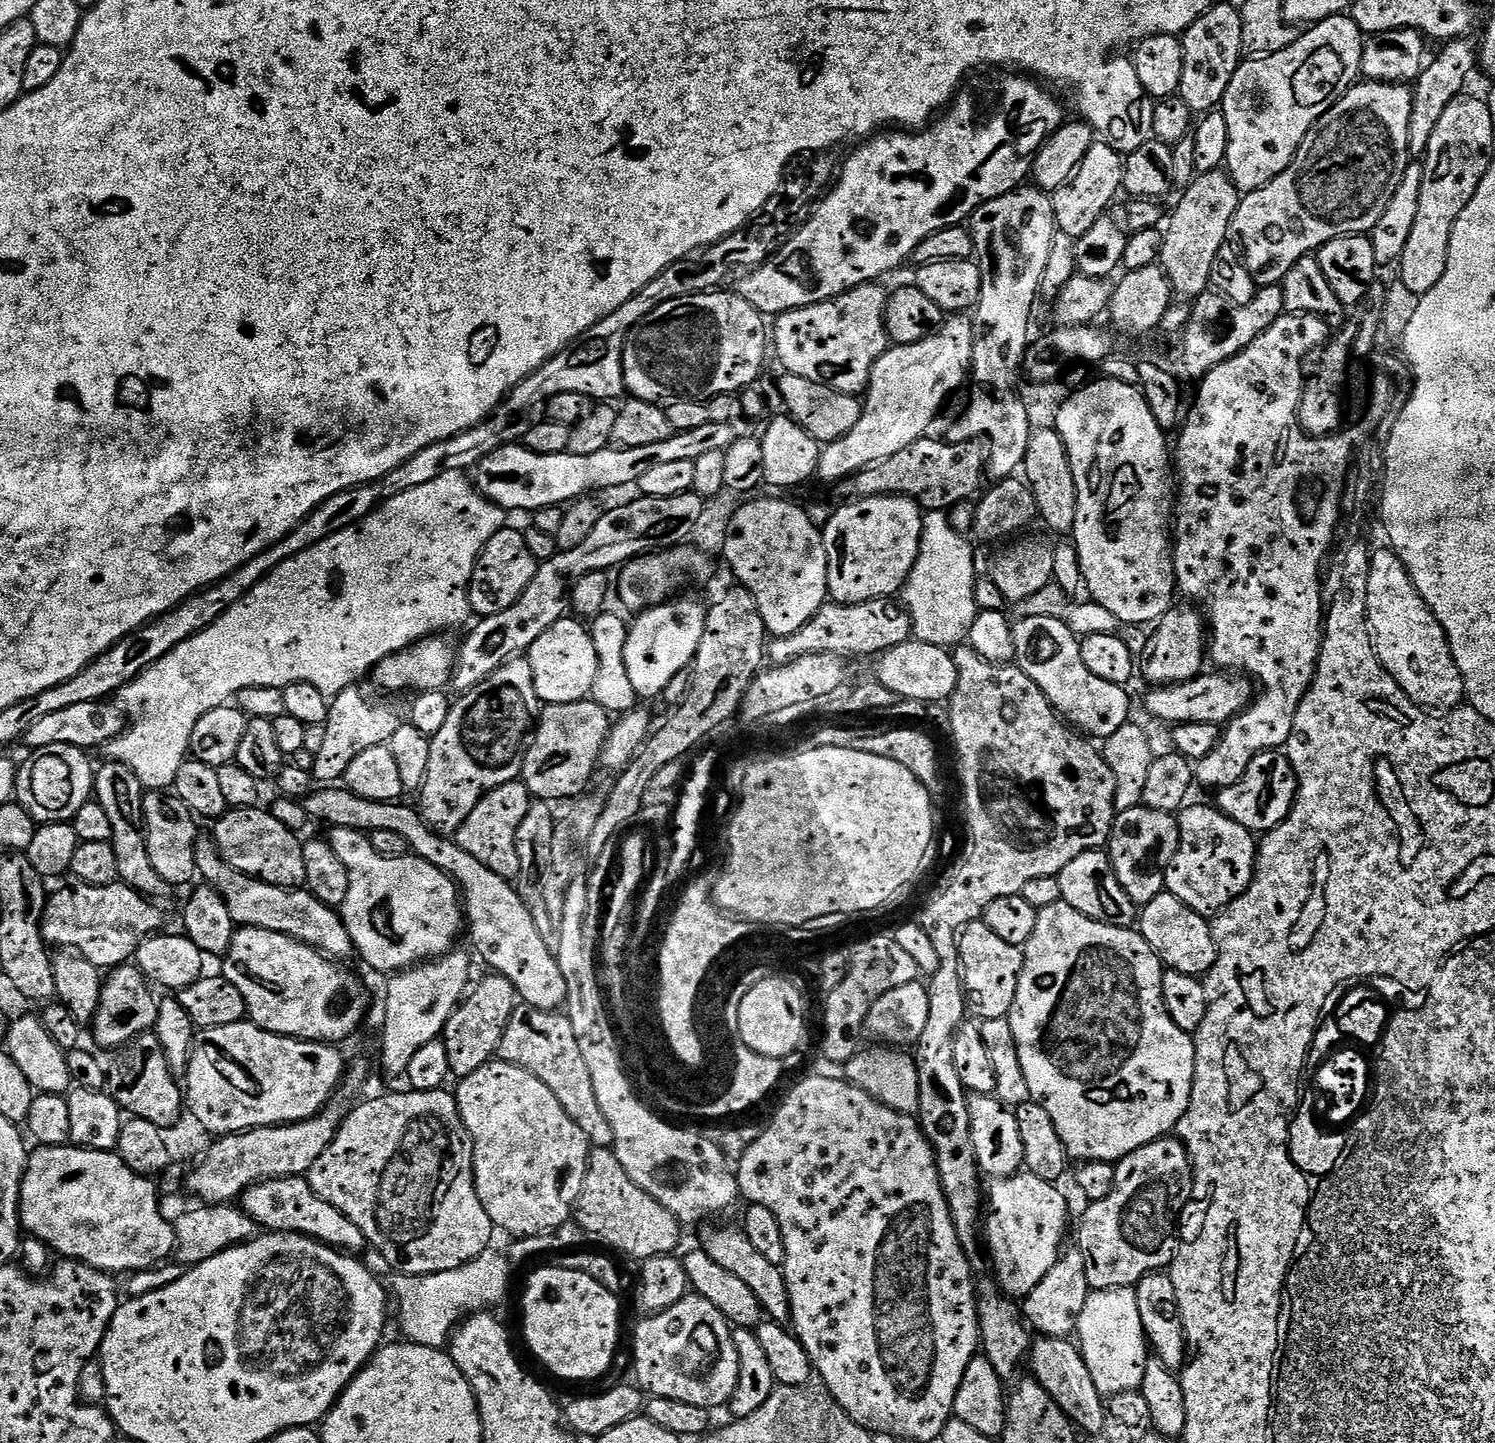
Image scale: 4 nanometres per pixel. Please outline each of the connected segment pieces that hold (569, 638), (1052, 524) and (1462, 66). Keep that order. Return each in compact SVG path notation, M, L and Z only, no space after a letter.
M565 618L554 622L542 638L528 647L526 658L534 674L534 690L541 705L565 704L587 700L592 695L594 678L598 673L598 653L591 640L589 629L576 618Z
M1048 428L1035 429L1027 448L1022 465L1025 481L1035 494L1035 502L1039 517L1047 526L1058 534L1071 533L1074 518L1077 516L1077 488L1067 448L1057 431Z
M1461 38L1450 40L1443 45L1444 48L1436 57L1429 59L1420 72L1420 77L1414 82L1412 88L1412 113L1410 114L1410 142L1408 151L1413 157L1423 157L1428 149L1430 134L1438 127L1438 122L1442 119L1442 113L1446 111L1446 106L1454 102L1465 91L1468 79L1472 76L1472 71L1478 68L1478 44L1472 38Z

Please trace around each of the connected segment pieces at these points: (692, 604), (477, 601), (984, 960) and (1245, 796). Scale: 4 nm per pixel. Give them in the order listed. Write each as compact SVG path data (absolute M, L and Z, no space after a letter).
M673 598L666 604L641 612L631 621L626 638L625 664L631 685L640 698L666 691L675 682L676 675L691 665L698 642L702 642L702 630L708 617L705 605L696 600L680 599Z
M505 526L501 532L494 534L494 538L490 538L490 542L486 542L474 566L474 574L468 587L473 613L483 618L502 614L502 610L510 610L510 606L514 606L514 602L522 598L526 586L530 586L537 567L538 561L527 545L525 533L520 528L518 530L512 526Z
M983 919L970 922L958 936L960 945L960 967L964 973L964 992L968 995L968 1011L977 1021L989 1020L990 1018L1005 1018L1014 1006L1014 994L1018 994L1018 978L1022 974L1024 965L1023 951L1003 938L998 938L990 926L986 926Z
M1283 751L1259 752L1234 786L1226 786L1215 793L1214 804L1226 818L1238 822L1238 826L1246 826L1253 834L1273 832L1296 805L1297 787L1296 771Z

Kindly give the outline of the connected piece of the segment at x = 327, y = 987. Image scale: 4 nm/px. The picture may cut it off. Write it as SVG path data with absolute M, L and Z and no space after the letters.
M237 927L227 956L223 957L222 975L242 993L248 1007L247 1019L259 1028L265 1028L279 1036L291 1036L298 1040L315 1040L335 1045L336 1040L352 1036L360 1028L368 1012L368 992L364 984L352 972L347 972L343 963L317 952L308 944L298 942L286 934L261 928Z

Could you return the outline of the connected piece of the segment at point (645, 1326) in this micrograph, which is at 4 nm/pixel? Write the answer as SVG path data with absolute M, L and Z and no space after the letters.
M689 1294L681 1298L678 1302L674 1302L674 1306L670 1306L666 1310L662 1310L656 1316L649 1316L641 1319L641 1324L636 1328L636 1337L632 1340L632 1356L636 1359L636 1377L635 1383L639 1385L645 1393L651 1394L653 1397L662 1399L676 1399L678 1402L690 1402L690 1406L702 1406L709 1410L723 1409L727 1405L728 1399L734 1394L734 1386L738 1386L738 1350L734 1350L734 1331L731 1324L718 1310L718 1306L713 1306L711 1302L706 1302L706 1298Z

